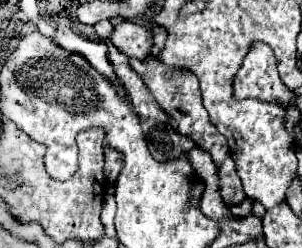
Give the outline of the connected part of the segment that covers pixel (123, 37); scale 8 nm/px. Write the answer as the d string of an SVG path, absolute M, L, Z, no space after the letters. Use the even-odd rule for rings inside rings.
M123 21L119 25L113 27L111 33L111 43L125 53L127 57L135 57L139 61L147 61L149 51L151 51L151 41L149 41L149 33L145 31L143 25L137 23L129 23Z

